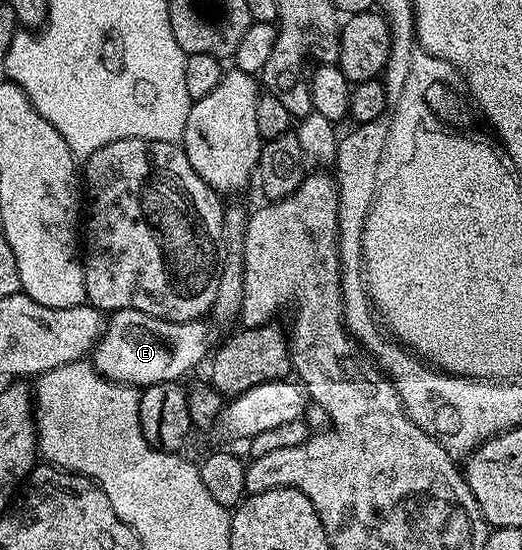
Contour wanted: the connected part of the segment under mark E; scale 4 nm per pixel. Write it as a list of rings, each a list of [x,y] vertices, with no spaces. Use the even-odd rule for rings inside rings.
[[[117,309],[107,318],[104,332],[90,354],[90,361],[101,377],[120,381],[124,385],[143,387],[154,383],[180,381],[195,365],[203,363],[204,356],[206,361],[213,348],[212,333],[207,324],[209,322],[204,319],[167,321],[154,315],[146,315],[142,311]]]

